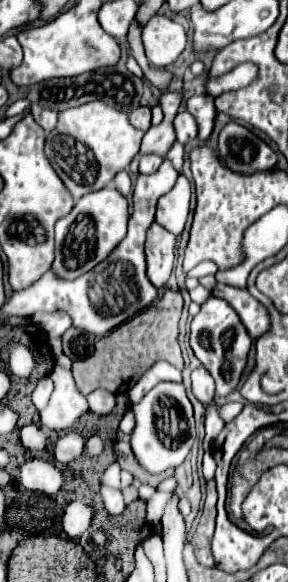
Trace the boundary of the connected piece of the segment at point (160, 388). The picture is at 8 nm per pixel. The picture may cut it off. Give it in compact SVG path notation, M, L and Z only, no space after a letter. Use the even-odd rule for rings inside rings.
M159 383L133 407L133 411L137 425L131 435L131 447L143 469L147 469L153 475L159 475L169 469L175 469L181 461L185 461L195 439L195 423L193 423L193 407L185 395L183 383ZM169 413L177 413L179 419L179 435L175 439L173 435L169 435ZM159 417L163 417L163 421Z

